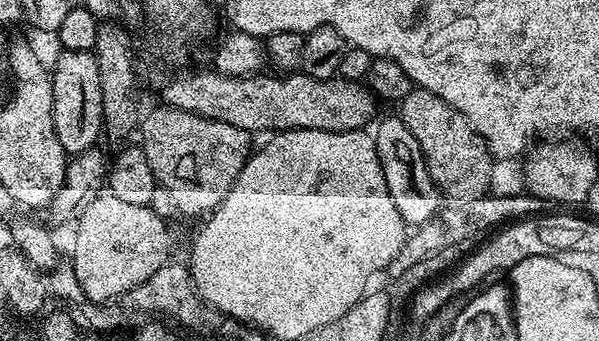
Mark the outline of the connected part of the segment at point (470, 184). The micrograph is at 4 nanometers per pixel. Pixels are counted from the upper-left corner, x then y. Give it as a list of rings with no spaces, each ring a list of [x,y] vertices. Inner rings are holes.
[[[415,87],[398,104],[397,114],[403,124],[417,137],[429,177],[444,196],[451,201],[477,198],[488,190],[493,156],[484,141],[469,125],[469,121],[453,105],[441,101],[437,93]]]

